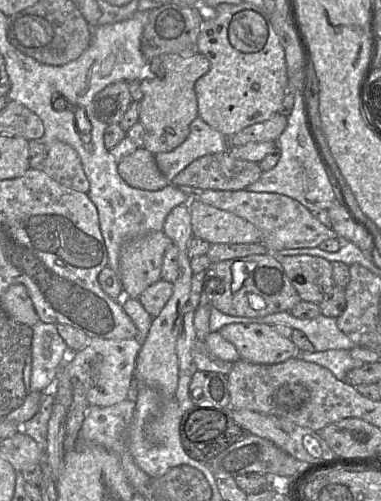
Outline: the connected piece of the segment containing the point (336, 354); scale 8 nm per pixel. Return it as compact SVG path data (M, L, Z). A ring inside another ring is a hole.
M332 349L323 352L308 353L297 351L292 358L298 358L307 362L316 363L331 371L339 381L345 381L348 371L359 368L365 363L351 356L350 350Z

